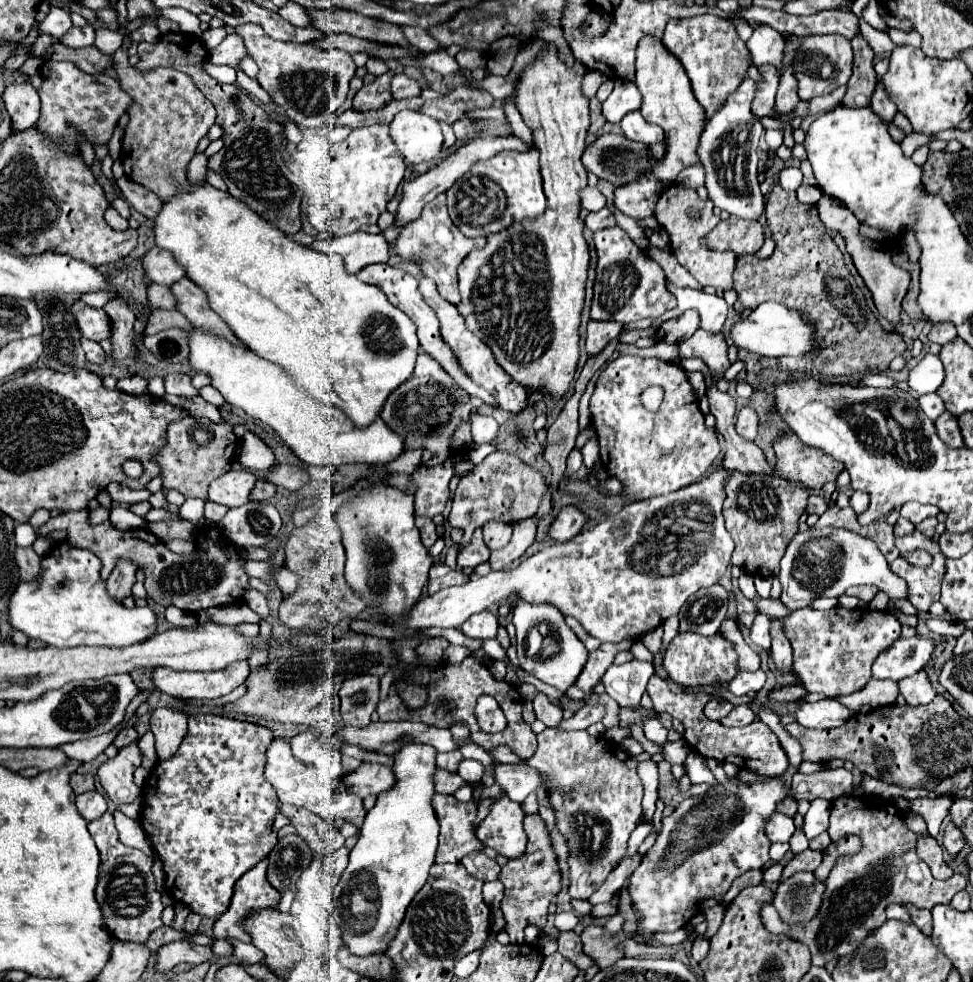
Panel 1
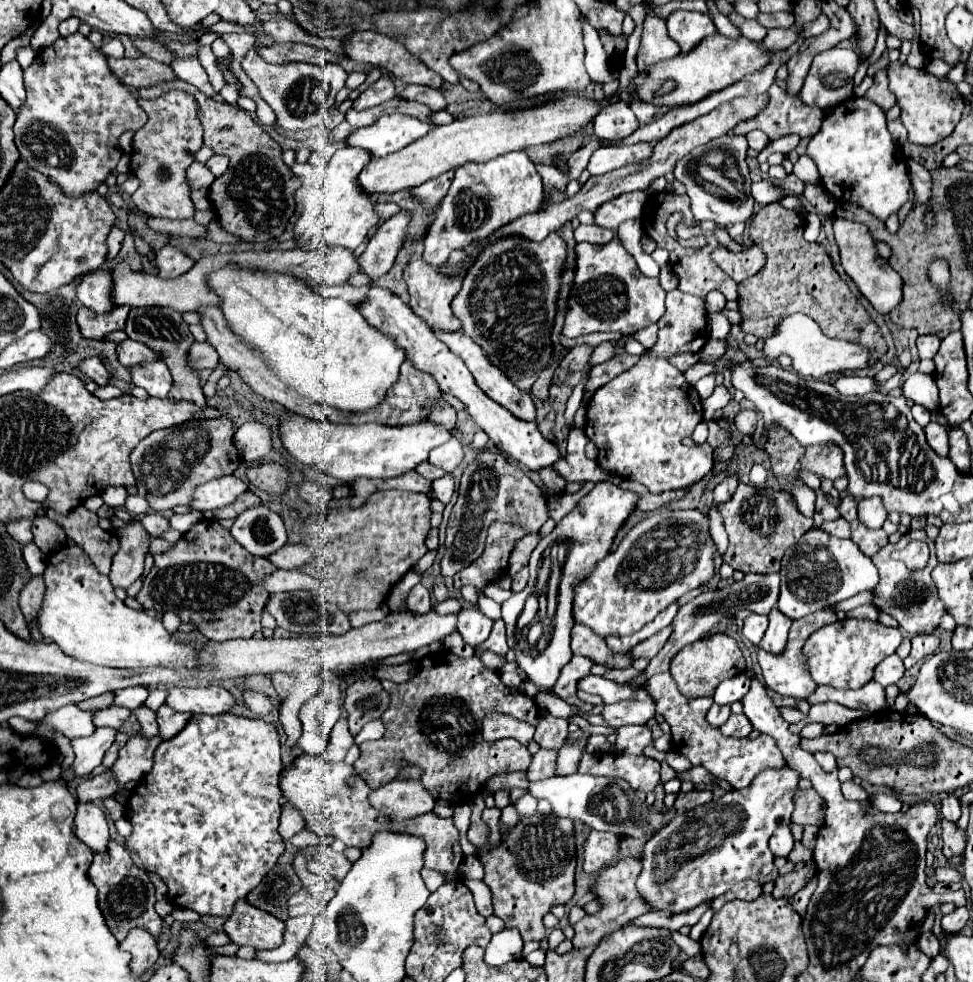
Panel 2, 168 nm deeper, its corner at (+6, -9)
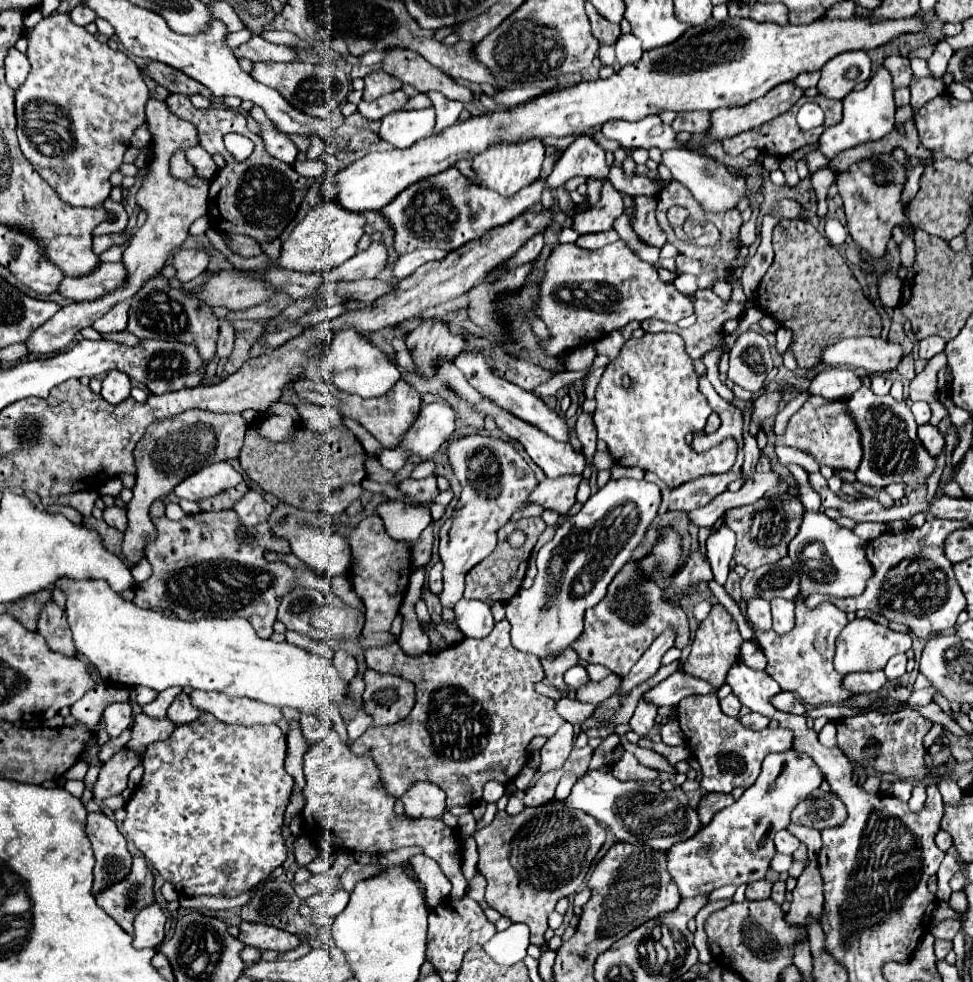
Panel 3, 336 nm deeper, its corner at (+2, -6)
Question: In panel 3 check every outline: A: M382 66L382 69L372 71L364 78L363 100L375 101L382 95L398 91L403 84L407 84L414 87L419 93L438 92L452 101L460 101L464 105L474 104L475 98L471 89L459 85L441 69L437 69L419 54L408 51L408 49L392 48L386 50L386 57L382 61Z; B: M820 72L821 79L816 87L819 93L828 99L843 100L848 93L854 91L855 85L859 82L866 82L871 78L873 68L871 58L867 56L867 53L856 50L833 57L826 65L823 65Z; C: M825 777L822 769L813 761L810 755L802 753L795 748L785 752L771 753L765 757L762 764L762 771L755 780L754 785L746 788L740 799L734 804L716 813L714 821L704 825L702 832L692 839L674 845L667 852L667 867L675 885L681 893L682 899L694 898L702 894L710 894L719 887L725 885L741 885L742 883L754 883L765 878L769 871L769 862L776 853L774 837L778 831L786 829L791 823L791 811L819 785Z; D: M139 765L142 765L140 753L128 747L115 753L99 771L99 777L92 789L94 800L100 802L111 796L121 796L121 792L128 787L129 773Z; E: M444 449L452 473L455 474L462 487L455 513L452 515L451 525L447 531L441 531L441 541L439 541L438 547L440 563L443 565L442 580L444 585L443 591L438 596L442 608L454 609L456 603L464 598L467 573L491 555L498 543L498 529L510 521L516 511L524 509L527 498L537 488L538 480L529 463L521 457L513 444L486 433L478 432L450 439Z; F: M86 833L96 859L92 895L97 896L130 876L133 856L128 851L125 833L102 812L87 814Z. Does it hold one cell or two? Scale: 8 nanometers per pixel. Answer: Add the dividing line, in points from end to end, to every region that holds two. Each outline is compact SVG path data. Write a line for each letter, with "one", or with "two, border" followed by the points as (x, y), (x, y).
A: two, border (382, 69), (393, 75), (404, 83)
B: one
C: one
D: one
E: one
F: one

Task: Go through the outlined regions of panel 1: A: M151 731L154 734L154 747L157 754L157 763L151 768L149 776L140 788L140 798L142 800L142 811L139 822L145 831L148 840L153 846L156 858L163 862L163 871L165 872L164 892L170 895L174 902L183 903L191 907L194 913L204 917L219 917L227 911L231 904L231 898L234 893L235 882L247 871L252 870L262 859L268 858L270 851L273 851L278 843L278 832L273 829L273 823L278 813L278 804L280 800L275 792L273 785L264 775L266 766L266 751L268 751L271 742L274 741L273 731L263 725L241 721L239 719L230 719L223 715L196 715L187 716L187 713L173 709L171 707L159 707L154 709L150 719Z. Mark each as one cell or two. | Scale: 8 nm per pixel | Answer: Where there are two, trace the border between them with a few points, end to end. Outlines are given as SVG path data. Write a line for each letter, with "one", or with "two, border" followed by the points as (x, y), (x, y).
A: two, border (188, 717), (187, 728), (175, 752), (168, 758), (158, 760)

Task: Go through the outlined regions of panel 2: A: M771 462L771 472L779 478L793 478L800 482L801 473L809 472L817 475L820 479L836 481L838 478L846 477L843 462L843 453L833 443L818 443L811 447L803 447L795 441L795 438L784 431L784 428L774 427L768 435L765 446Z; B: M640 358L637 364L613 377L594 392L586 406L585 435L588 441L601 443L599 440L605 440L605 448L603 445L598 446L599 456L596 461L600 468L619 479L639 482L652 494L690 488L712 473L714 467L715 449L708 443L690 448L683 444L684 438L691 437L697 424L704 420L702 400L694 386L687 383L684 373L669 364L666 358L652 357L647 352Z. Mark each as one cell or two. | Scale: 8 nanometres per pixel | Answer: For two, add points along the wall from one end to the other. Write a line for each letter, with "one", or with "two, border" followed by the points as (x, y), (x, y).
A: one
B: one

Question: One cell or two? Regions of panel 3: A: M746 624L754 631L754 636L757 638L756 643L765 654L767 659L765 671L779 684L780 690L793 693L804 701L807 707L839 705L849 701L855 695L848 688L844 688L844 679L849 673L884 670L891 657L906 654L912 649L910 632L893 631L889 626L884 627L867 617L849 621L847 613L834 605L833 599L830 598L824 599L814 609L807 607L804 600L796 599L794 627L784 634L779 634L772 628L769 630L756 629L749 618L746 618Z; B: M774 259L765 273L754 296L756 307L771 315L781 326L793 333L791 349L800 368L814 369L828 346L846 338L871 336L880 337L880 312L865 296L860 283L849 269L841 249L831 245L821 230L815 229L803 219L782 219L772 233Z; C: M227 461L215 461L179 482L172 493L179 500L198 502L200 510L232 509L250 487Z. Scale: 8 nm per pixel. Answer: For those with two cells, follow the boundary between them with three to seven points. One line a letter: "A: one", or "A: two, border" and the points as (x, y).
A: two, border (850, 622), (837, 635), (833, 656), (834, 668), (846, 675)
B: one
C: two, border (243, 482), (241, 481), (233, 486), (224, 488), (216, 494), (202, 498), (198, 502)

